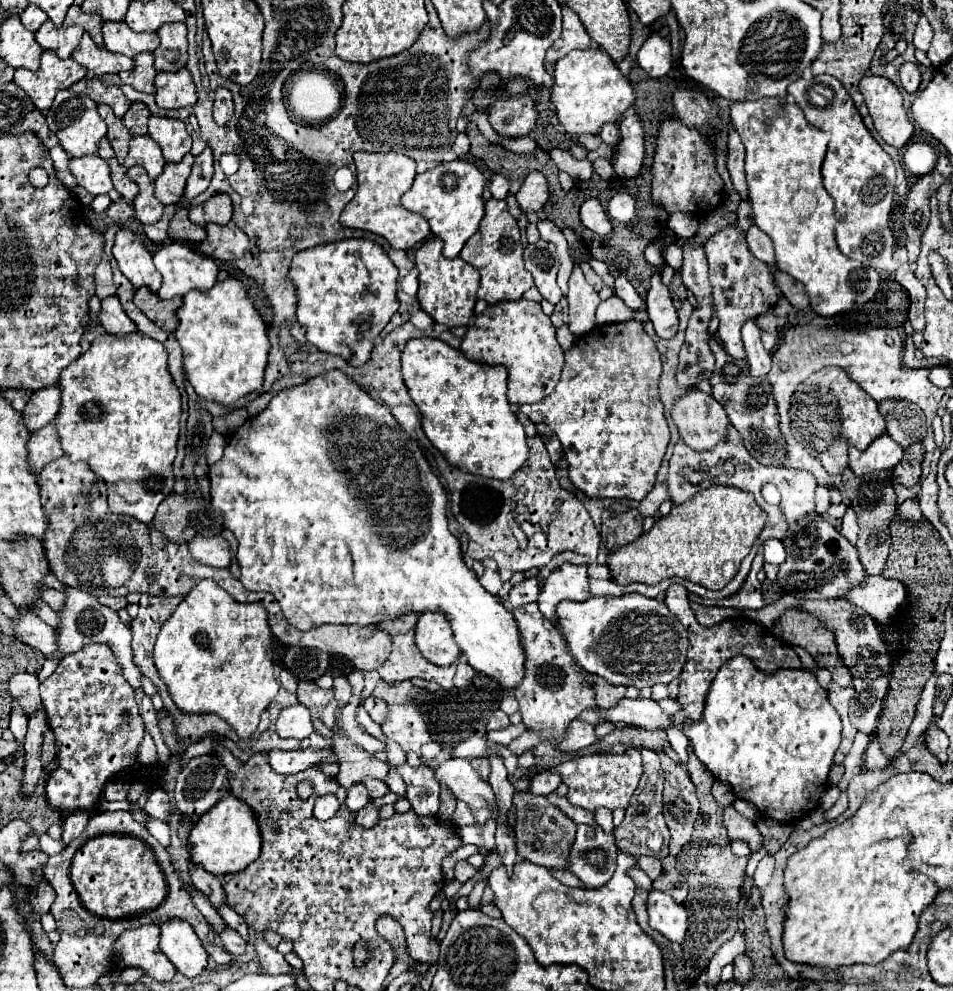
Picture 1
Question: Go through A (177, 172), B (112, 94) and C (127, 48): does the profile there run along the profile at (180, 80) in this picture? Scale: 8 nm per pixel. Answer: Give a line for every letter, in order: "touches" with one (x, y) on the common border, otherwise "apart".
A: apart
B: apart
C: apart

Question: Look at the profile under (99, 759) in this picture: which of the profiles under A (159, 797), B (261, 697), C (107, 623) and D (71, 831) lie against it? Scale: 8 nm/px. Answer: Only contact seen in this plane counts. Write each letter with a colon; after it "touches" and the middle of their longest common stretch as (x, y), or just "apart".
A: apart
B: apart
C: touches (112, 654)
D: touches (79, 809)

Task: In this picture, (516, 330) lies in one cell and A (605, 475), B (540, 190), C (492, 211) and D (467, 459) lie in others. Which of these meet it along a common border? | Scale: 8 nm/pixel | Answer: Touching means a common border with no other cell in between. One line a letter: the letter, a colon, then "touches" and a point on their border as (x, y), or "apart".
A: touches (556, 383)
B: apart
C: touches (505, 300)
D: touches (492, 365)

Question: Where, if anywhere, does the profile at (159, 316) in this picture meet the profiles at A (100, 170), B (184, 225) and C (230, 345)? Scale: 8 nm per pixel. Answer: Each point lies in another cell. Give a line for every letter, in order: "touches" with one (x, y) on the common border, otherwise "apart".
A: apart
B: apart
C: touches (176, 318)

